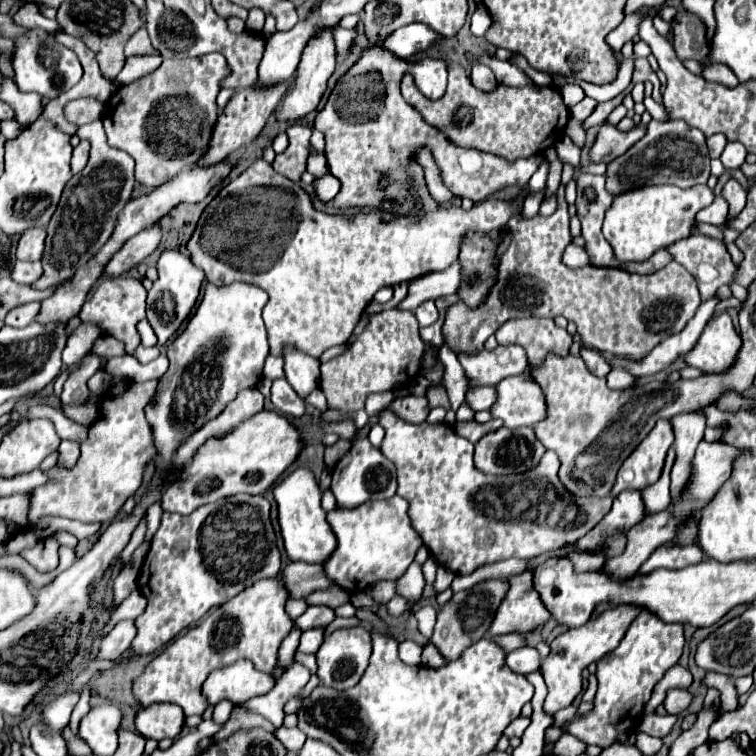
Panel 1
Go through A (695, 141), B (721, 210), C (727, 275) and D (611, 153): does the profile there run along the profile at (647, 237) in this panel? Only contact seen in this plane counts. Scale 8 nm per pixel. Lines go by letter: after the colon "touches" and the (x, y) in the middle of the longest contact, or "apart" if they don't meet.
A: touches (649, 184)
B: touches (699, 211)
C: touches (680, 239)
D: apart

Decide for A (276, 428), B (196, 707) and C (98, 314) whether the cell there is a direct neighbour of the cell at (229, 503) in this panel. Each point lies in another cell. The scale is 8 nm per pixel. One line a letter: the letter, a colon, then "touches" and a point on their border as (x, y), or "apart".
A: touches (212, 502)
B: touches (217, 606)
C: apart

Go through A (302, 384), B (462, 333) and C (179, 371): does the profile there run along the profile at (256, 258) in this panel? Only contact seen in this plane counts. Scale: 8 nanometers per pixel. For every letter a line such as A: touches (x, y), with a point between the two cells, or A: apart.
A: touches (299, 350)
B: touches (511, 216)
C: touches (262, 308)

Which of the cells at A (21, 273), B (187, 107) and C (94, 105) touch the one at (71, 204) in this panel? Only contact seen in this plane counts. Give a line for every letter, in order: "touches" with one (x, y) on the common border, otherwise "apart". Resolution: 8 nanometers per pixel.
A: touches (40, 274)
B: touches (120, 149)
C: touches (89, 122)

